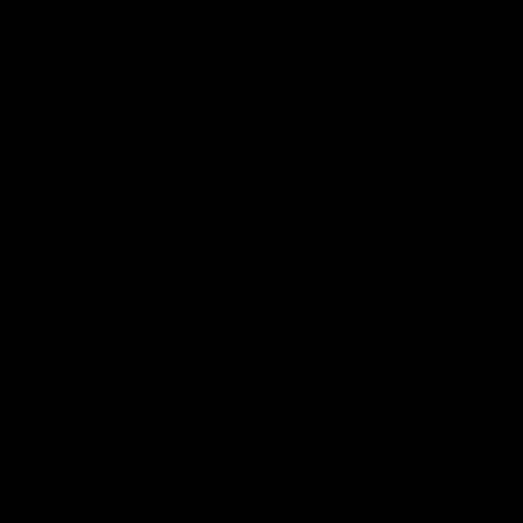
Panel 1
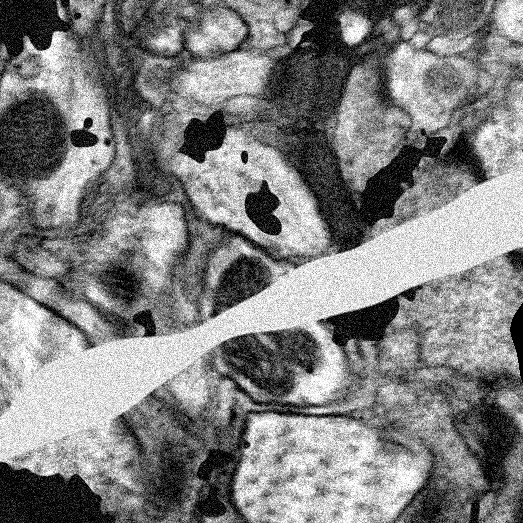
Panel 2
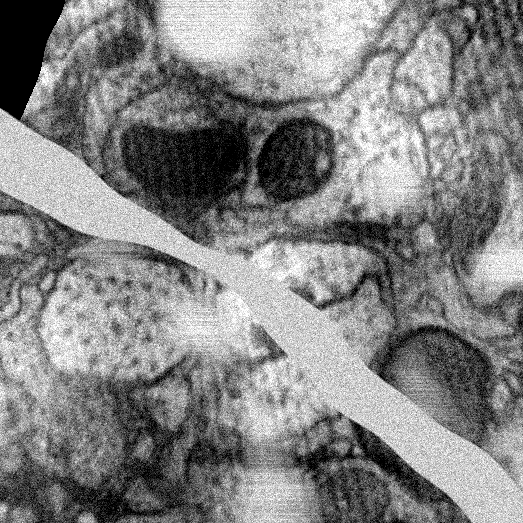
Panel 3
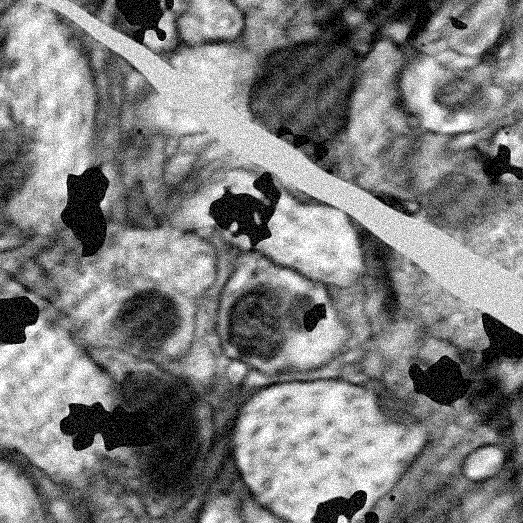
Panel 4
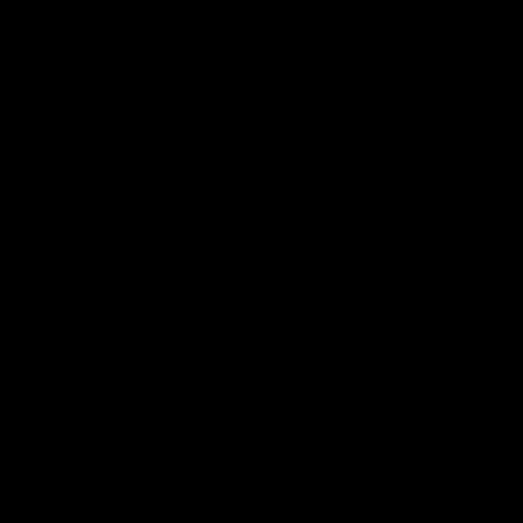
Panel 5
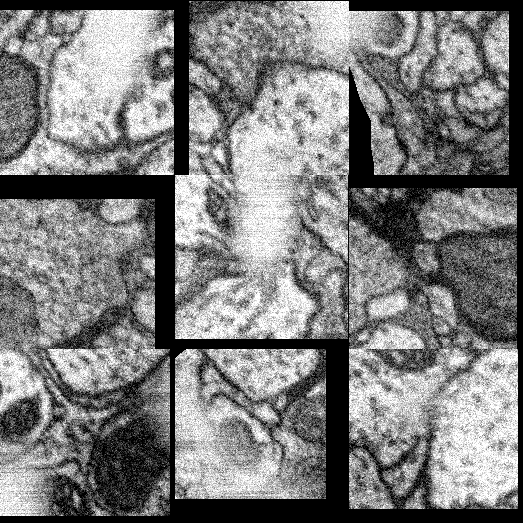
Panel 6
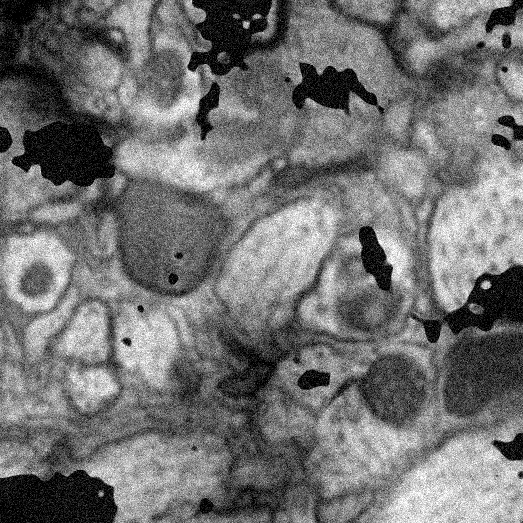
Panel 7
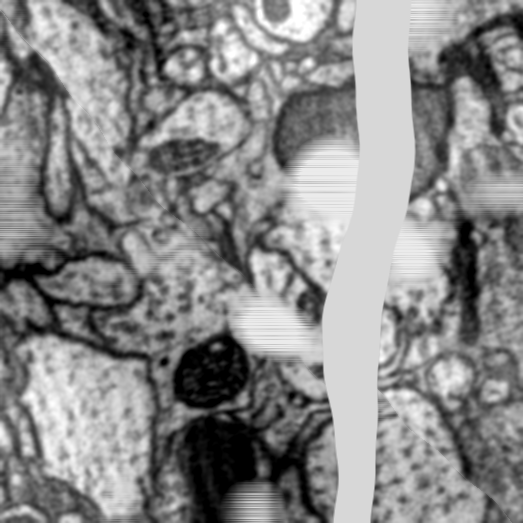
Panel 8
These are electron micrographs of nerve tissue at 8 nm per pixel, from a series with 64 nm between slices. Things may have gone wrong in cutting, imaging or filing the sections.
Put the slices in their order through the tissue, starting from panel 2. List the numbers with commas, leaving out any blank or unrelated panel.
2, 4, 7, 6, 8, 3

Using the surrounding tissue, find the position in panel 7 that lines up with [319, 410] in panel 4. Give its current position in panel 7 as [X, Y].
[460, 242]

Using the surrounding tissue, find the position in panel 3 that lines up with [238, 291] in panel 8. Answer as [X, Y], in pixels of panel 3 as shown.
[370, 205]

